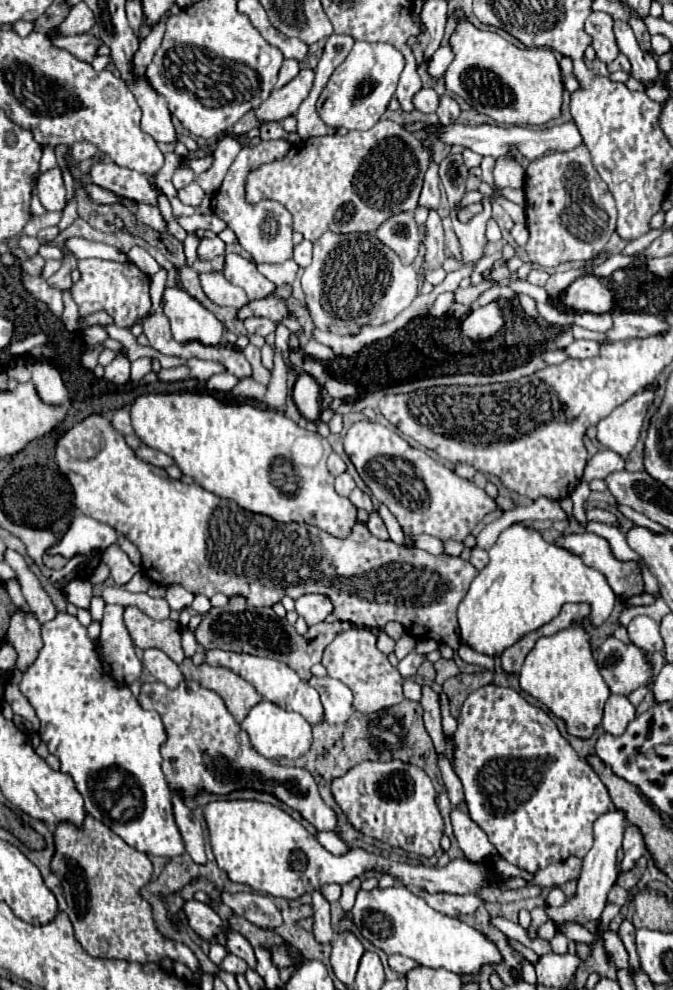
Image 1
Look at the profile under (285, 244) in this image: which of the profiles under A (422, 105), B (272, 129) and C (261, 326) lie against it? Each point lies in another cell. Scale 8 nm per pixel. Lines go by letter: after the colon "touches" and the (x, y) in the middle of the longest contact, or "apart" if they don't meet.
A: apart
B: touches (275, 139)
C: apart

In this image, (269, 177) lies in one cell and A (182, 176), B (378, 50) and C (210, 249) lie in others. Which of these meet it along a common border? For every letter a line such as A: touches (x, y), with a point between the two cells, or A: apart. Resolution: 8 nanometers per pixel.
A: apart
B: touches (368, 128)
C: apart

